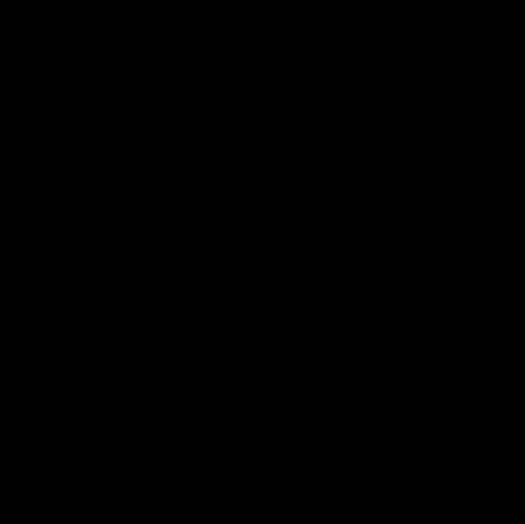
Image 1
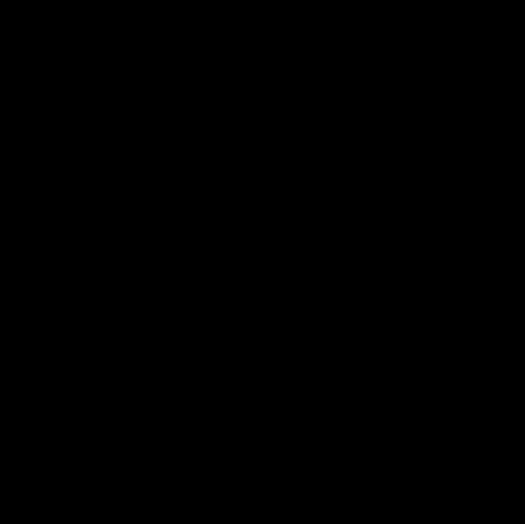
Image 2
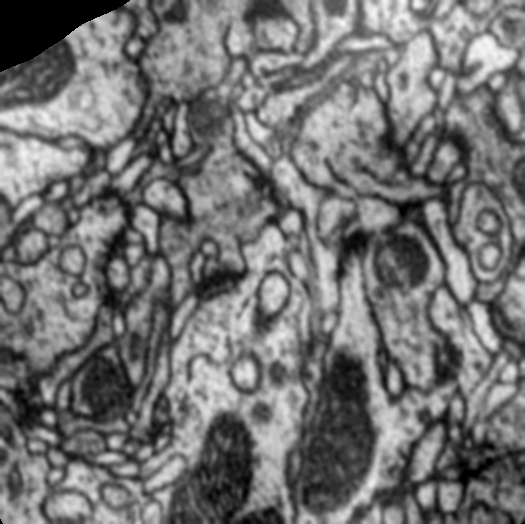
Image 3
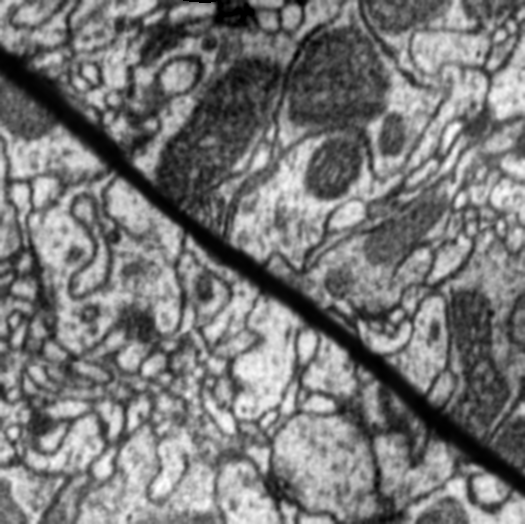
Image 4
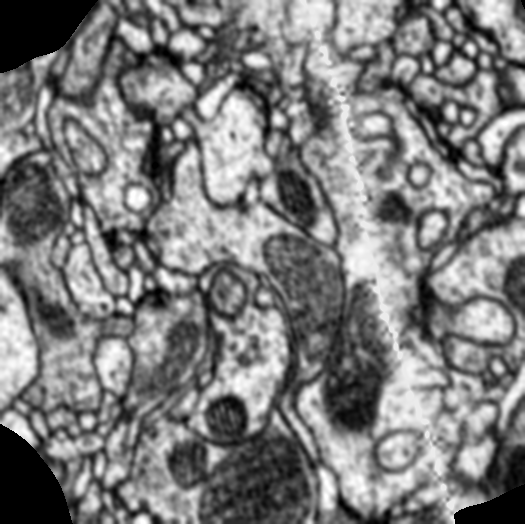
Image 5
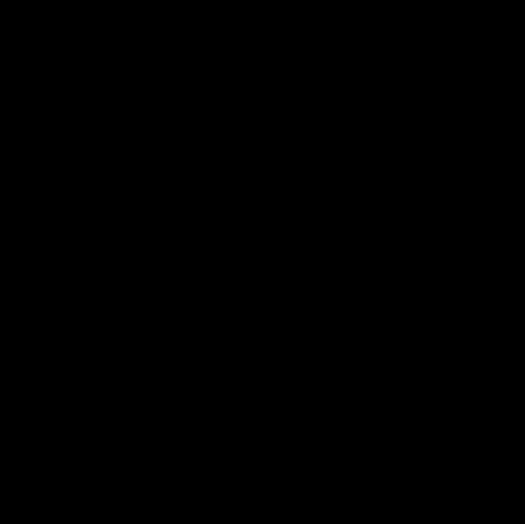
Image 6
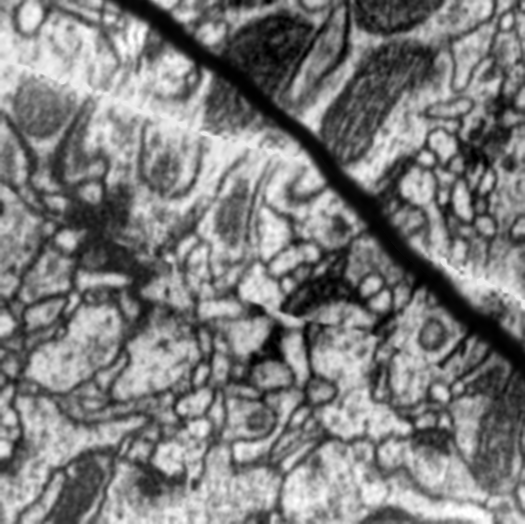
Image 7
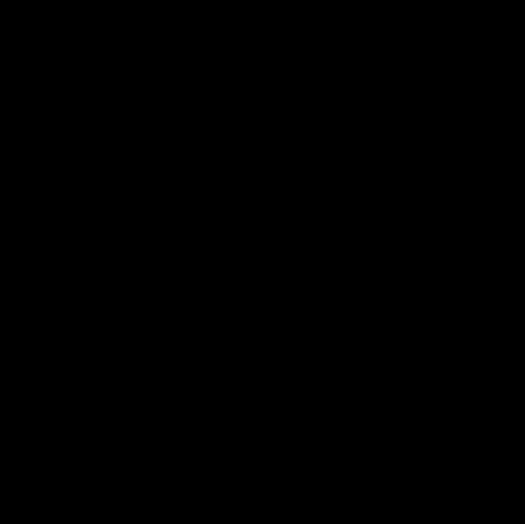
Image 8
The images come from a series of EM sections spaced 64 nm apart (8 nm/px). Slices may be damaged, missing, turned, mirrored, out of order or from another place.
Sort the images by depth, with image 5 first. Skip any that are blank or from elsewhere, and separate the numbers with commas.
5, 4, 7, 3

